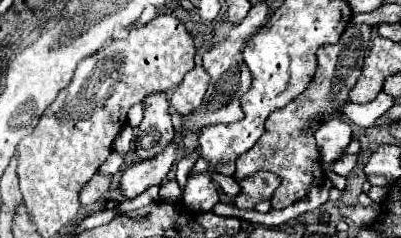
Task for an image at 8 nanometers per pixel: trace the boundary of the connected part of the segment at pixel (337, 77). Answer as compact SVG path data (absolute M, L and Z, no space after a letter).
M350 24L342 32L338 44L326 44L318 52L318 70L306 88L296 100L292 100L288 106L274 110L268 116L266 130L252 146L252 150L244 152L236 160L236 172L234 178L246 178L258 170L270 170L280 176L280 186L270 200L271 206L275 210L284 209L296 200L304 198L312 186L320 186L324 182L324 172L320 166L320 154L318 146L314 142L314 128L324 122L324 118L338 116L340 106L348 102L348 90L356 84L356 78L362 70L364 64L364 54L370 46L370 32L372 28L368 24L356 26Z

